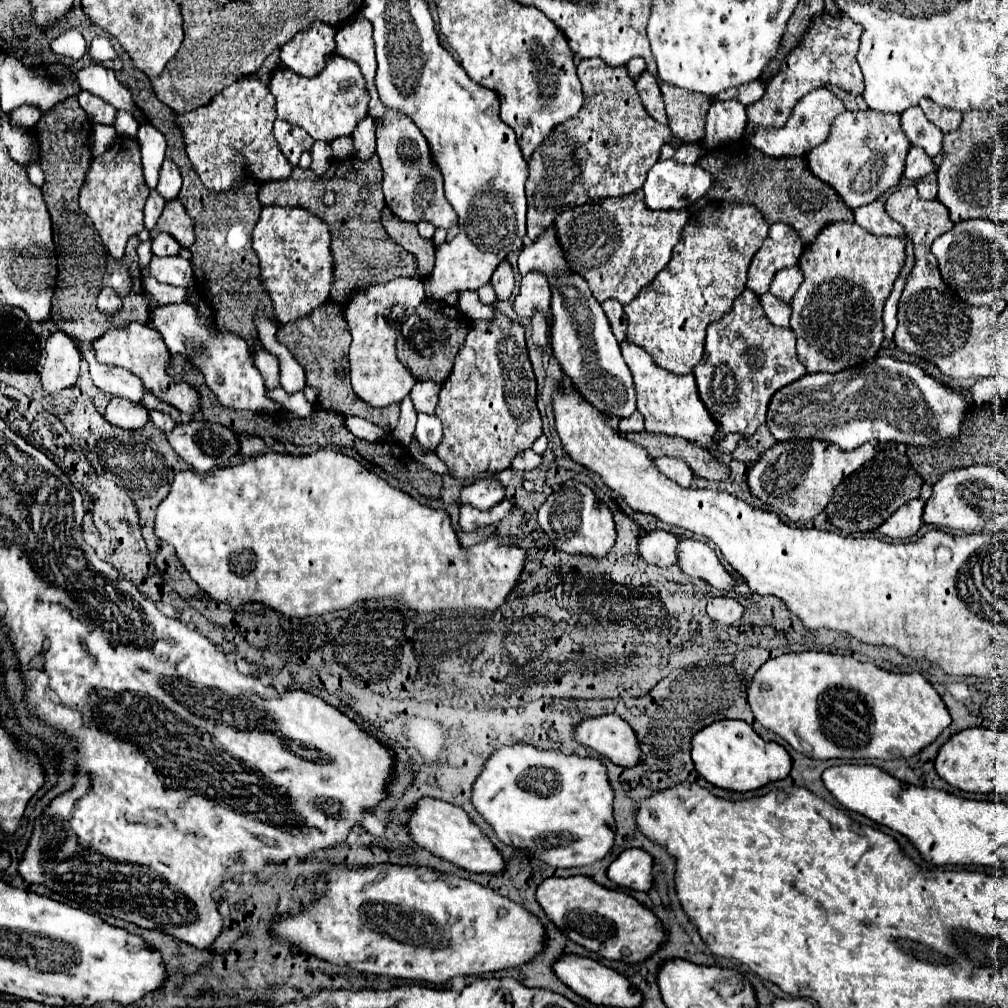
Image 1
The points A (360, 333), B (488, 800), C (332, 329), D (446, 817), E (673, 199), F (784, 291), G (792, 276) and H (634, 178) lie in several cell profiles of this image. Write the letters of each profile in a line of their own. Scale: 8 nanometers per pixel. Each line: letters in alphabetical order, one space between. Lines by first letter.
A
B
C
D
E
F G
H

